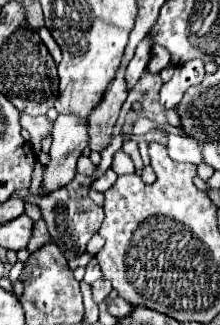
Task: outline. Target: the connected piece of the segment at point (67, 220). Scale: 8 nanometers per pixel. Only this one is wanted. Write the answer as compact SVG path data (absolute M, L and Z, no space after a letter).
M76 174L76 178L70 184L58 188L50 196L36 198L36 202L38 202L40 210L42 210L42 218L48 224L48 232L50 232L54 244L58 244L58 248L64 252L64 256L68 260L86 252L88 240L100 230L100 224L102 224L104 212L88 196L88 184L90 184L90 180L92 178L86 178L82 174Z

